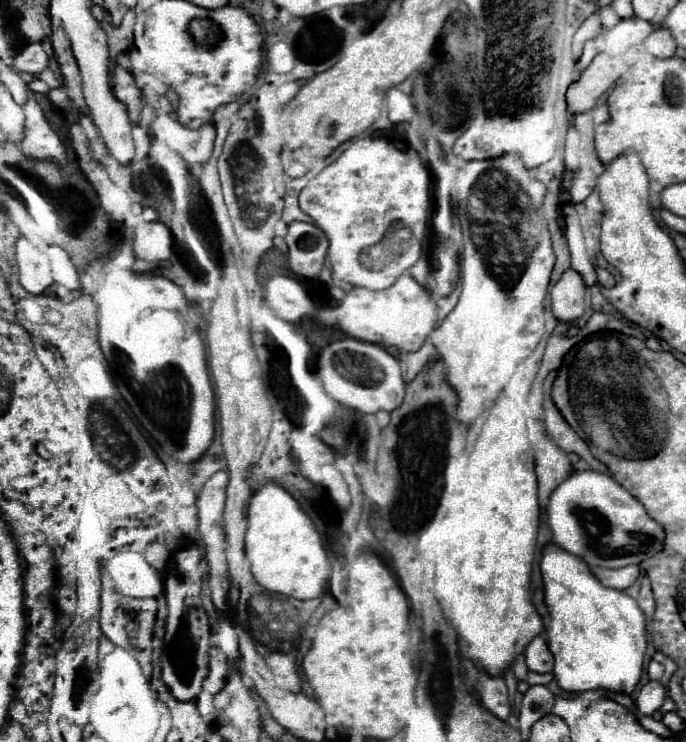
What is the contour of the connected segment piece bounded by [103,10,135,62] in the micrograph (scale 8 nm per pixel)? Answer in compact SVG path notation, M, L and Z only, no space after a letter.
M129 10L119 26L113 26L105 22L105 30L109 34L109 52L115 62L115 58L127 50L133 48L133 24L135 24L135 14Z

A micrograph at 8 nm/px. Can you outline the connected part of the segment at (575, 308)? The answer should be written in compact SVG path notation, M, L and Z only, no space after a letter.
M569 268L561 280L551 288L551 308L557 320L571 322L585 312L585 282L581 274Z

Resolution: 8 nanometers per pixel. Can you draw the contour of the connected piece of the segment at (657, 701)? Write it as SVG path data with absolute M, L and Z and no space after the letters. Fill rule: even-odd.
M651 680L647 682L639 692L637 692L637 714L645 716L645 714L653 714L665 700L667 690L657 682Z

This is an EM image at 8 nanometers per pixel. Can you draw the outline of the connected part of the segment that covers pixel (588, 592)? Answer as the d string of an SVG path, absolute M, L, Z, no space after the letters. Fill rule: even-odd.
M555 544L543 548L541 574L545 586L545 602L549 606L549 618L551 618L547 626L547 636L549 636L549 650L555 656L553 674L557 684L567 692L605 688L613 692L631 694L641 680L647 650L647 628L643 610L625 592L605 588L579 556L571 556L567 550Z

